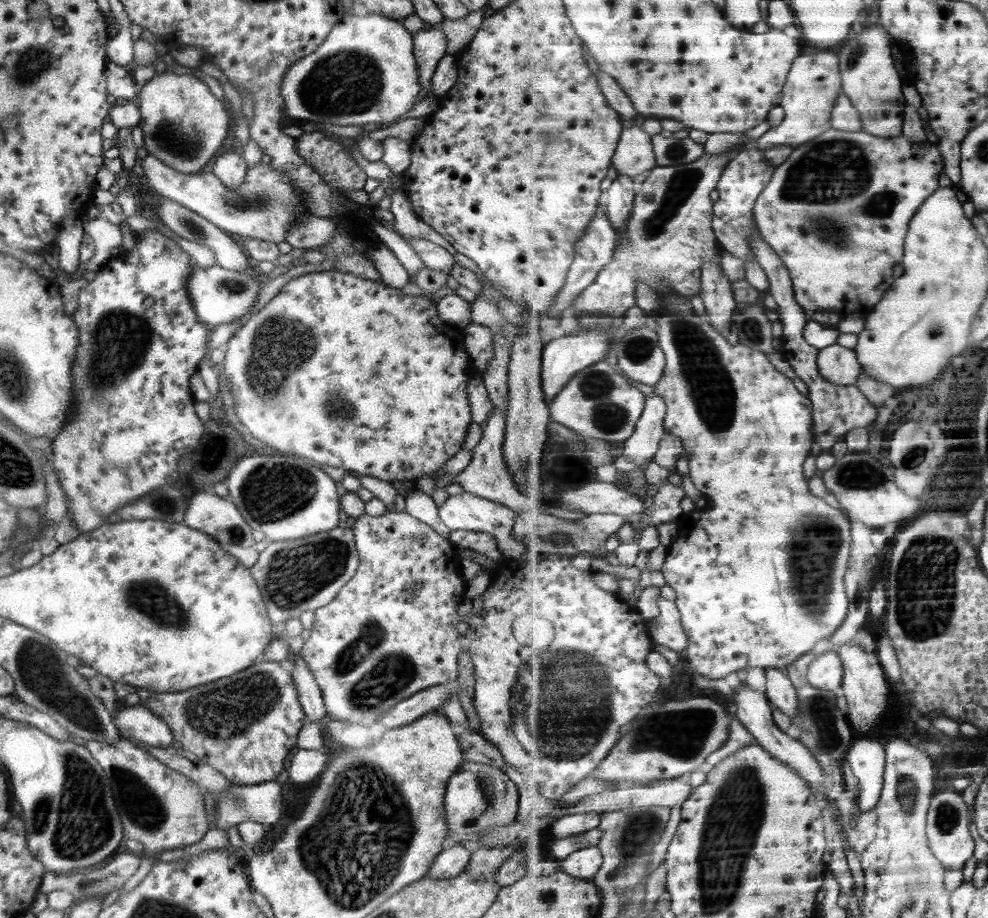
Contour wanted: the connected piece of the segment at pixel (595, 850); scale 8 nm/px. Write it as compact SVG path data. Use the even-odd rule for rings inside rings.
M590 846L561 861L564 871L584 880L593 880L600 873L605 858L599 846Z

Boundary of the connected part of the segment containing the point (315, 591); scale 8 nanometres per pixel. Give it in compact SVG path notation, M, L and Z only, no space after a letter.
M347 524L296 540L270 542L259 552L258 561L250 568L250 573L274 626L290 618L299 618L302 612L326 606L355 576L358 566L353 529Z

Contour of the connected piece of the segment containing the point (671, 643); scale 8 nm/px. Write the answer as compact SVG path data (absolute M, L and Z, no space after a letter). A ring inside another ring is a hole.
M663 597L658 600L660 616L656 616L656 626L650 628L652 640L678 653L687 650L690 636L683 628L682 611L676 604L677 600L670 601Z

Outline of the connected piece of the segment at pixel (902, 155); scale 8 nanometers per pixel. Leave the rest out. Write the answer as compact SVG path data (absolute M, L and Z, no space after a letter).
M832 127L828 132L822 134L822 136L818 136L818 139L812 140L810 143L801 145L796 149L793 155L777 168L769 187L766 188L764 195L758 199L755 212L757 224L763 233L763 238L785 260L786 266L788 266L793 276L798 303L806 309L810 320L813 320L814 315L818 314L818 311L836 311L843 318L848 318L848 316L860 312L862 316L867 318L874 312L878 303L884 299L884 295L894 286L897 279L894 276L894 268L896 268L896 264L900 264L905 259L906 241L910 225L913 224L914 218L921 211L923 204L936 190L940 189L940 174L946 171L944 156L936 146L926 144L922 148L922 146L916 146L912 142L904 134L890 139L881 136L872 136L866 130L850 132Z

